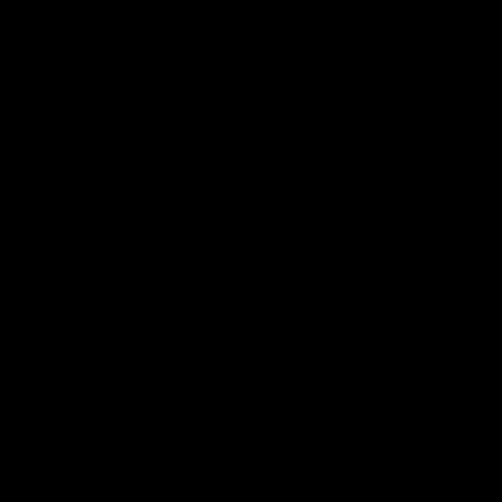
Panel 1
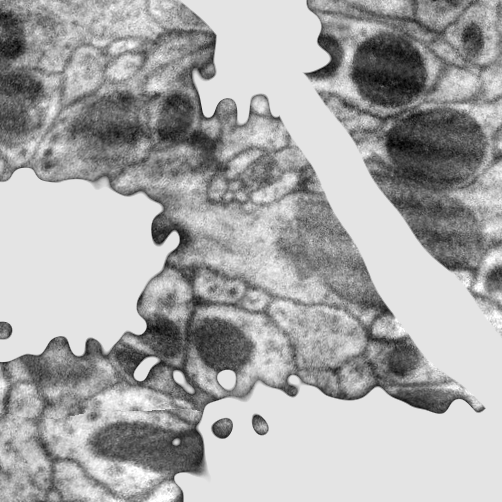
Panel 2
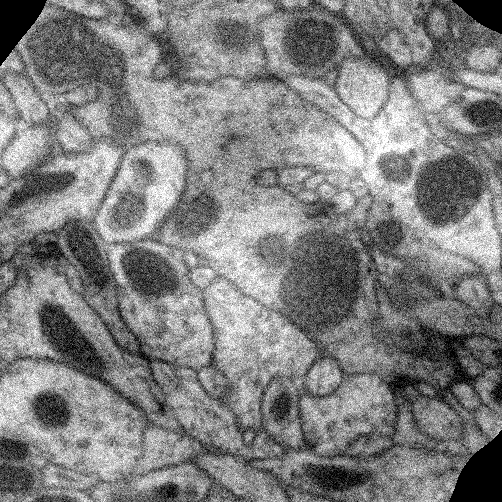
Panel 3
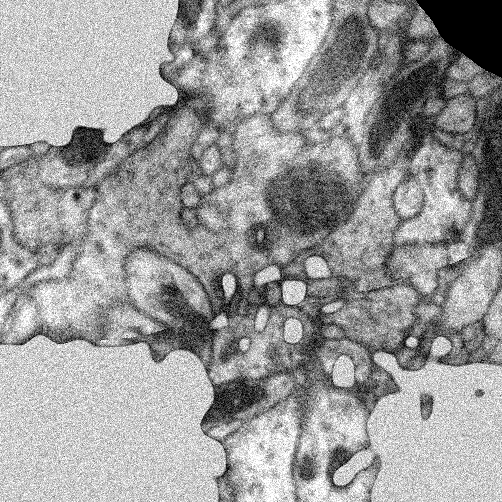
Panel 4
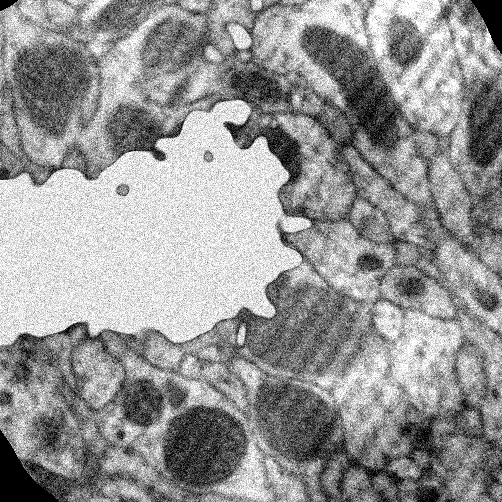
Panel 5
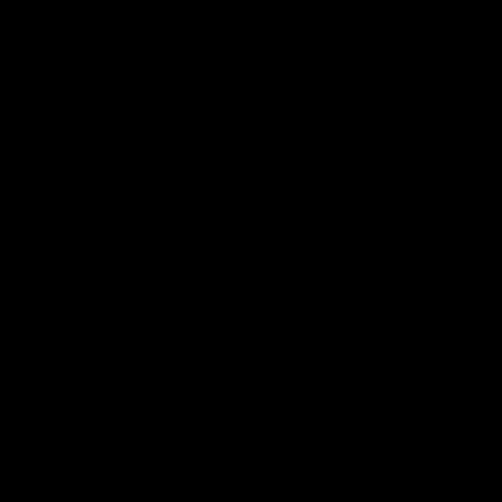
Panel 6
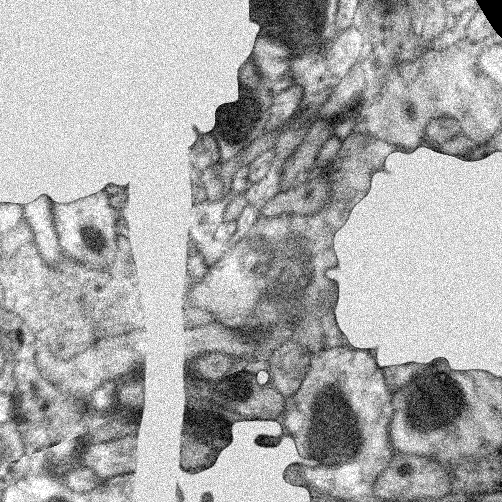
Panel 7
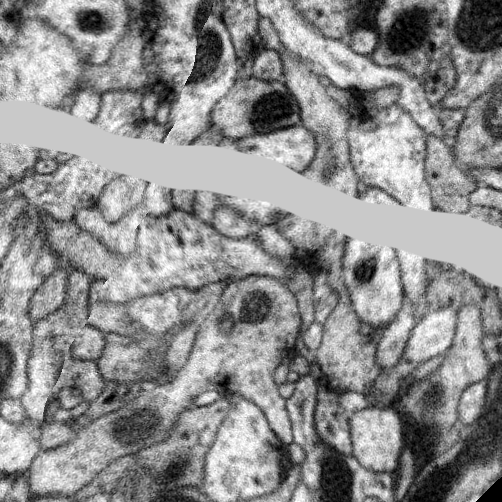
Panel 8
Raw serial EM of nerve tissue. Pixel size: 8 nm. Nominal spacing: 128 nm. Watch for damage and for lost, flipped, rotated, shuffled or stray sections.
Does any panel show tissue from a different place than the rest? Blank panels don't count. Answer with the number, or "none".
none

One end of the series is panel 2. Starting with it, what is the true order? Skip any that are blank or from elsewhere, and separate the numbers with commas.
2, 5, 3, 4, 8, 7

